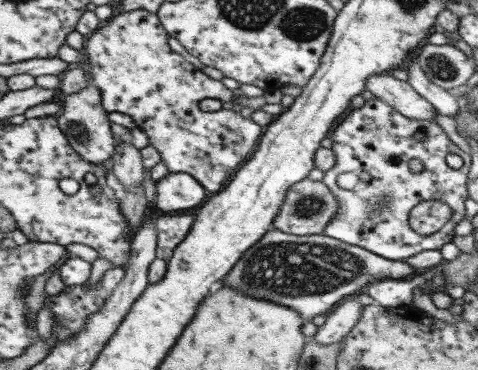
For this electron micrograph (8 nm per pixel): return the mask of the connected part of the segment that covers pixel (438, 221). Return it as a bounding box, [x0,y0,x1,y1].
[409,200,451,236]

